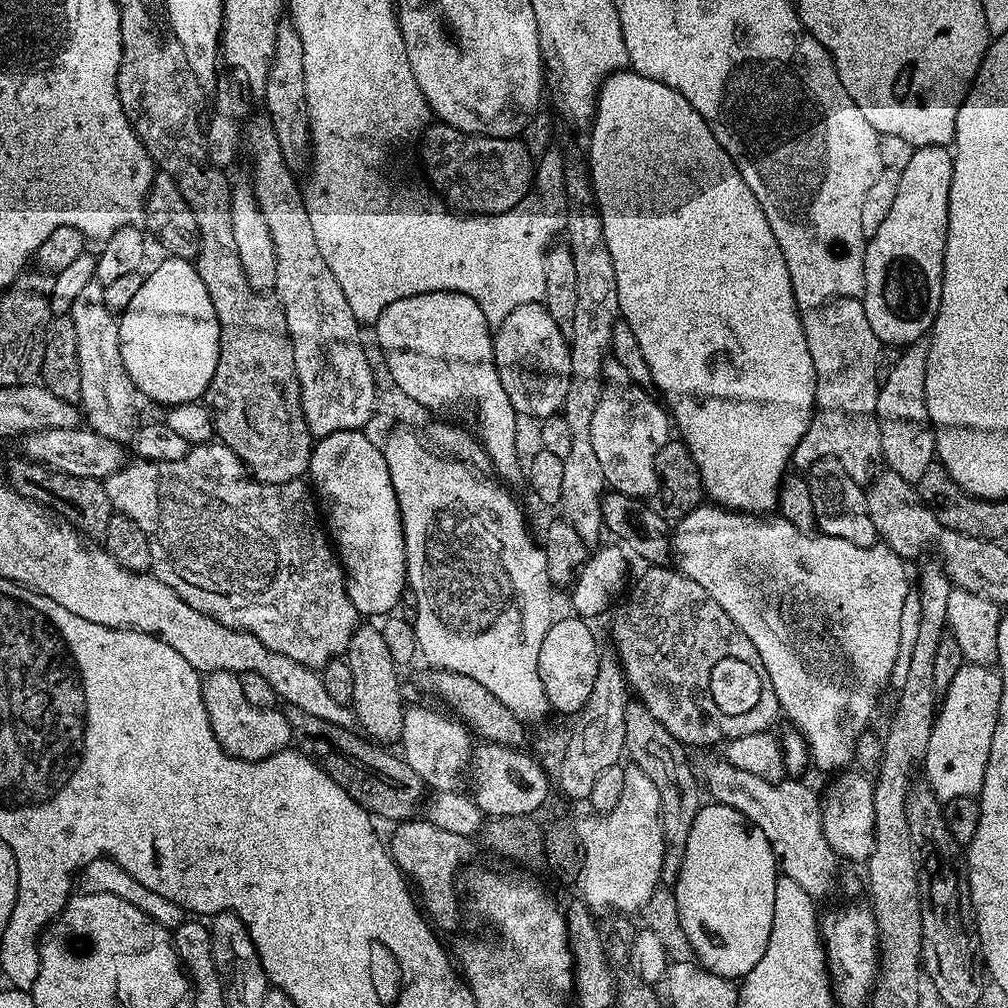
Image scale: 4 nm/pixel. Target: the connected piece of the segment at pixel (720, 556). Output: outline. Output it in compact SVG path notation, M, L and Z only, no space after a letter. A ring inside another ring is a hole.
M701 506L701 507L698 507L698 508L695 508L695 510L694 510L694 511L692 511L692 512L691 512L691 513L690 513L690 514L686 514L686 515L685 515L685 516L684 516L684 517L683 517L683 518L682 518L682 519L681 519L681 520L677 520L677 521L675 521L675 524L674 524L674 531L673 531L673 532L672 532L672 533L671 533L671 536L670 536L670 556L671 556L671 559L672 559L672 560L673 560L673 561L674 561L674 560L675 560L675 559L676 559L676 561L674 561L674 564L675 564L675 567L676 567L676 568L677 568L677 569L678 569L678 570L679 570L679 571L680 571L680 573L682 573L682 574L683 574L683 575L684 575L684 576L685 576L685 577L686 577L686 578L690 578L690 579L691 579L691 580L693 580L693 581L694 581L694 582L698 582L698 586L702 586L702 590L706 590L706 594L710 594L710 598L714 598L714 602L718 602L718 606L722 606L722 610L726 610L726 614L727 614L727 615L728 615L728 617L729 617L729 618L731 618L731 620L732 620L732 621L733 621L733 622L734 622L734 626L738 626L738 630L742 630L742 634L746 634L746 638L750 638L750 642L751 642L751 643L752 643L752 645L753 645L753 646L754 646L754 650L758 650L758 658L762 658L762 666L766 666L766 674L770 674L770 686L774 686L774 694L775 694L775 695L776 695L776 697L777 697L777 698L778 698L778 702L779 702L779 703L780 703L780 711L781 711L781 713L783 713L783 715L784 715L784 716L785 716L785 717L786 717L786 716L787 716L787 715L788 715L788 716L789 716L789 718L790 718L790 719L792 719L792 724L791 724L791 727L792 727L792 728L793 728L793 729L795 729L795 731L797 731L797 732L801 732L801 733L802 733L802 735L803 735L803 736L804 736L804 740L805 740L805 741L806 741L806 743L807 743L807 744L808 744L808 755L809 755L809 757L810 757L810 760L811 760L811 763L812 763L812 764L813 764L813 765L815 765L815 764L817 764L817 766L818 766L818 767L820 767L820 768L821 768L821 770L822 770L822 771L824 771L824 772L830 772L830 773L829 773L829 774L836 774L836 773L839 773L839 772L840 772L840 771L841 771L841 770L844 770L844 769L847 769L847 768L848 768L848 767L849 767L849 765L851 765L851 764L852 764L852 763L853 763L853 760L854 760L854 753L855 753L855 751L856 751L856 743L857 743L857 741L858 741L858 734L856 734L856 732L860 732L860 731L862 731L862 730L863 730L863 728L864 728L864 727L866 727L866 726L867 726L867 724L868 724L868 723L870 723L870 722L871 722L871 720L872 720L872 715L874 715L874 714L875 714L875 712L876 712L876 699L878 699L878 698L879 698L879 696L880 696L880 695L882 695L882 694L883 694L883 692L884 692L884 687L886 687L886 686L887 686L887 687L889 687L889 684L890 684L890 681L891 681L891 679L892 679L892 671L894 671L894 669L895 669L895 666L896 666L896 663L897 663L897 661L899 661L899 660L900 660L900 659L901 659L901 656L902 656L902 650L901 650L901 654L900 654L900 635L902 635L902 634L903 634L903 632L904 632L904 607L906 607L906 606L907 606L907 604L908 604L908 568L909 568L909 565L908 565L908 564L907 564L907 563L906 563L906 562L905 562L905 560L903 560L903 558L902 558L902 557L901 557L901 556L899 556L899 555L898 555L898 554L894 554L894 550L890 550L890 549L889 549L889 548L888 548L888 545L887 545L887 544L885 544L885 543L883 543L883 542L877 542L877 543L874 543L874 544L871 544L871 545L870 545L870 547L868 547L868 548L863 548L863 547L862 547L862 546L854 546L854 542L846 542L846 538L834 538L834 537L833 537L833 536L826 536L826 535L823 535L823 534L813 534L813 533L812 533L812 532L803 532L803 531L802 531L802 530L798 530L798 526L794 526L794 525L793 525L793 524L791 524L791 523L790 523L790 522L789 522L789 520L786 520L786 519L783 519L783 518L775 518L775 519L776 519L776 520L768 520L768 519L772 519L772 518L761 518L761 517L760 517L760 516L759 516L759 515L756 515L756 514L749 514L749 513L746 513L746 512L733 512L733 511L732 511L732 509L731 509L731 508L722 508L722 507L719 507L719 506Z

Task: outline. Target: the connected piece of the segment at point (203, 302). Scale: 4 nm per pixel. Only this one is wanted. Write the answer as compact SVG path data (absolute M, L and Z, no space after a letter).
M168 256L151 273L145 275L138 295L130 306L119 313L120 349L122 362L130 378L140 390L141 397L157 400L163 406L190 404L199 401L207 393L214 378L214 366L218 366L220 353L220 327L214 314L214 302L206 294L206 285L198 278L198 270L191 260Z

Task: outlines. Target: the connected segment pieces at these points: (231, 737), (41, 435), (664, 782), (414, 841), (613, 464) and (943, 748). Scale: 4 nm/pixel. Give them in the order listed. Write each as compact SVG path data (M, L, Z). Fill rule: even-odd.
M210 672L202 680L202 702L206 706L206 718L210 718L210 730L214 738L222 746L224 752L229 752L239 760L265 760L274 754L285 751L288 744L294 740L294 729L283 711L276 708L255 708L246 702L246 694L242 694L242 682L235 672Z
M87 426L74 428L51 428L41 432L29 432L23 437L24 452L33 464L43 464L46 468L52 468L55 472L74 474L78 478L94 478L101 482L115 474L126 463L124 457L124 444L118 440L112 440L109 436L103 436L93 432Z
M630 702L626 706L624 751L627 759L636 764L638 770L642 770L642 774L646 774L646 778L650 778L650 782L654 782L654 787L658 789L660 821L664 835L664 861L662 862L660 878L665 885L675 885L682 866L682 858L686 854L686 838L690 838L690 826L694 826L694 818L702 807L702 799L700 800L701 781L698 779L697 773L695 771L692 773L692 768L688 765L688 758L684 754L686 752L685 745L676 740L674 734L670 734L670 730L666 730L666 726L662 726L662 722L658 722L654 718L654 714L650 714L650 710L646 710L646 706L642 703Z
M427 818L406 820L397 823L393 828L396 828L392 832L392 844L390 840L393 862L414 885L427 919L441 933L454 931L460 924L460 900L456 897L456 875L459 874L464 860L471 858L473 841L462 834L454 834L451 830L442 830L442 826L434 826Z
M605 359L604 387L600 389L598 406L594 406L590 438L594 438L594 454L598 454L605 485L611 491L637 498L651 497L657 491L656 455L670 439L669 413L650 395L647 389L632 383L630 374L616 360Z
M967 662L960 667L958 674L954 674L954 682L950 682L943 692L922 765L922 770L928 773L927 787L931 788L937 800L979 797L986 778L990 742L994 742L994 730L1000 718L1001 694L999 671L986 670L983 664Z

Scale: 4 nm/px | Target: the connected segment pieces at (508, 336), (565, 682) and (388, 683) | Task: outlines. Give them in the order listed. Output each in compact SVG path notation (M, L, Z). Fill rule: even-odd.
M543 303L523 304L504 313L498 327L492 349L506 398L510 398L514 410L521 417L557 415L564 407L566 390L570 390L570 350L565 329L554 322Z
M568 614L565 620L553 619L550 630L546 630L546 638L542 638L542 650L538 650L538 674L553 713L580 713L590 697L590 690L598 675L602 649L596 645L596 636L588 624L591 623L587 619Z
M364 622L357 627L348 643L346 659L354 674L354 698L350 707L355 723L361 724L373 736L373 741L399 741L406 704L400 701L400 680L396 677L398 666L390 658L390 650L386 650L386 642L375 623Z

